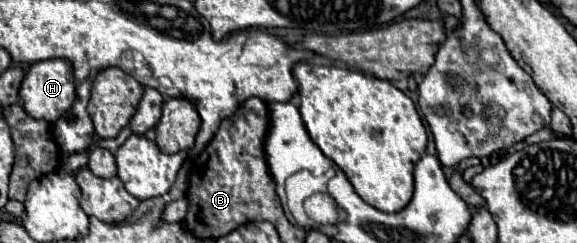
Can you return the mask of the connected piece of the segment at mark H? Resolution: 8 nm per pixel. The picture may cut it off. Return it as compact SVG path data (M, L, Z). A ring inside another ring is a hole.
M59 58L35 62L21 82L19 98L23 102L23 110L31 118L55 122L57 118L61 118L61 114L65 114L71 108L71 104L75 100L75 78L73 78L71 64L67 60L59 60Z

